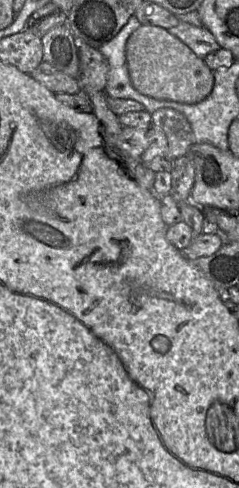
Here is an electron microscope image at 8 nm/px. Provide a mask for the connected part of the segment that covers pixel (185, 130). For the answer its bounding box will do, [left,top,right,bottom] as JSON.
[151,108,194,161]

